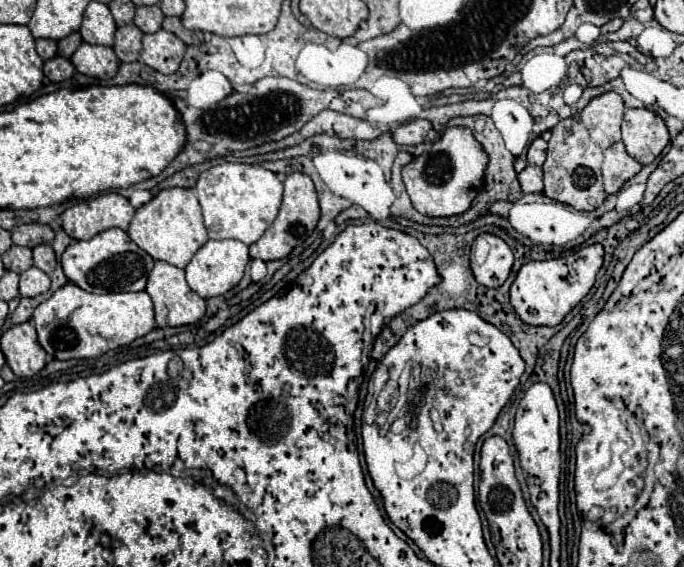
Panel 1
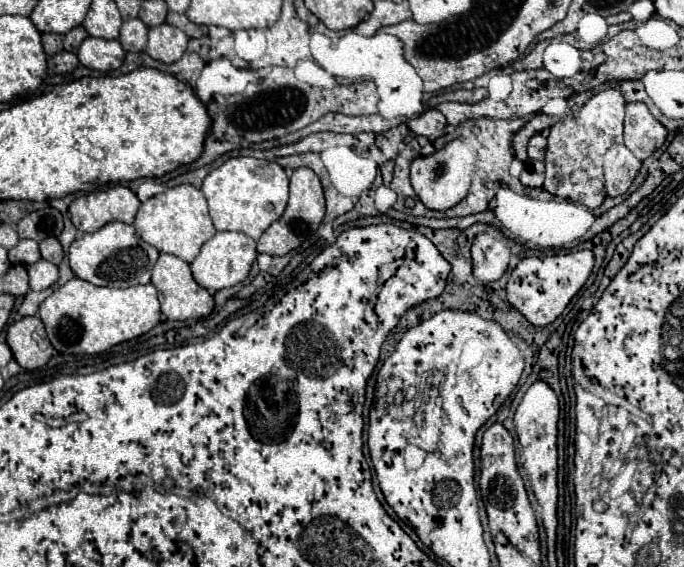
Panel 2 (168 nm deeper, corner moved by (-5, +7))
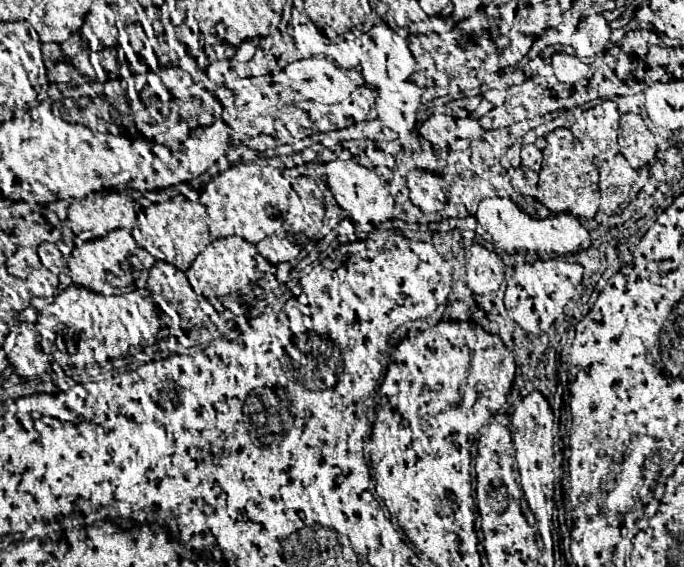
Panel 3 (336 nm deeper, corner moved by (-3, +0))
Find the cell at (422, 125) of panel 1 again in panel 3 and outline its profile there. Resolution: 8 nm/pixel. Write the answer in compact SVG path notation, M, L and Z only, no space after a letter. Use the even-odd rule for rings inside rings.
M431 115L421 123L419 133L435 151L439 151L453 143L453 127L455 121L449 115Z

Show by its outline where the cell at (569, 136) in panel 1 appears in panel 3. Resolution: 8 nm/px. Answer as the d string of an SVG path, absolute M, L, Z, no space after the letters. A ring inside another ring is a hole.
M555 129L545 137L547 145L541 151L541 173L535 191L535 199L549 211L571 213L573 217L593 219L599 209L599 171L593 161L581 153L581 145L575 141L569 129Z

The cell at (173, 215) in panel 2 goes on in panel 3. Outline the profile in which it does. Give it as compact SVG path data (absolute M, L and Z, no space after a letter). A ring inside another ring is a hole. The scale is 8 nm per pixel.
M167 199L161 203L153 203L147 209L141 209L137 223L131 229L131 235L135 243L145 249L153 259L171 263L181 271L185 271L193 263L193 259L211 243L211 235L207 231L207 209L189 199Z

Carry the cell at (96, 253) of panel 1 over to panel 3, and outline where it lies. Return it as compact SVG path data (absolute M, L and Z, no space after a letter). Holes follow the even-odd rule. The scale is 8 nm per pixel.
M115 229L103 237L85 241L79 247L75 247L69 257L69 273L75 285L87 287L103 295L121 295L135 289L145 289L149 271L155 267L155 263L157 261L149 253L137 247L129 231ZM137 255L143 255L143 261Z

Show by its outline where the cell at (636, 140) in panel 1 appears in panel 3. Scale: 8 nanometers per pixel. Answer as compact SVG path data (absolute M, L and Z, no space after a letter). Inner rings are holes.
M621 113L617 131L617 149L627 163L639 171L657 157L657 141L649 131L649 123L639 113Z

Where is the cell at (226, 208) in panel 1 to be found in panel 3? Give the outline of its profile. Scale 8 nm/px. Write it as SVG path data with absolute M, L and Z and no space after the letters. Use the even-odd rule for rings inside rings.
M235 163L229 169L221 171L201 193L199 203L207 209L209 233L215 239L237 235L251 245L257 245L269 235L275 235L285 221L289 205L289 179L269 167L259 163Z

